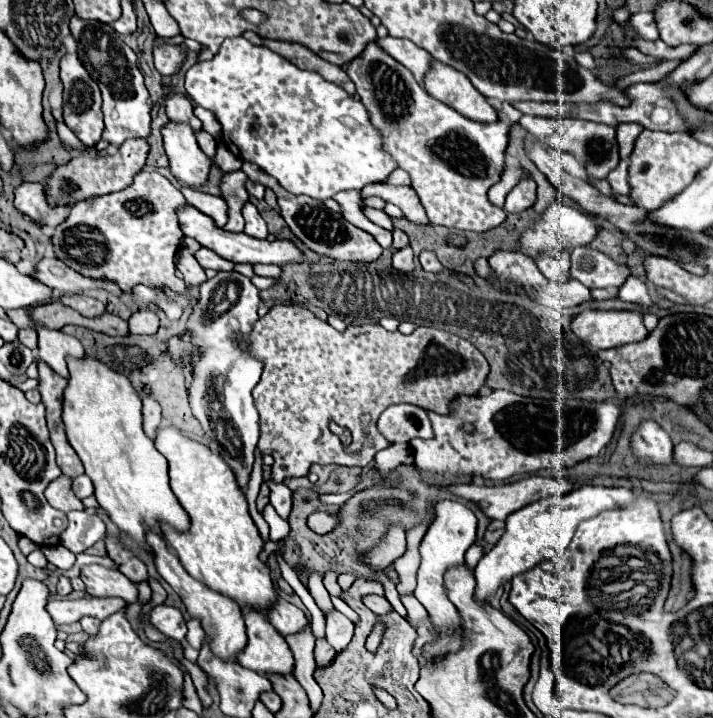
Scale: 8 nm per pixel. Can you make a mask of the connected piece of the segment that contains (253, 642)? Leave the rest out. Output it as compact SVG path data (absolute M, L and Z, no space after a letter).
M242 608L242 612L248 644L238 662L258 674L294 674L294 656L280 632L260 612L250 612L250 608Z

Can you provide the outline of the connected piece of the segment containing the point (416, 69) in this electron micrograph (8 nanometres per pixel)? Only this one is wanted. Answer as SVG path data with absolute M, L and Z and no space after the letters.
M392 36L378 38L378 44L392 58L396 58L400 64L404 64L412 72L412 76L416 78L418 84L422 84L424 76L428 74L428 70L432 66L432 56L426 50L422 50L420 46L416 46L414 42L410 42L406 38L392 38Z

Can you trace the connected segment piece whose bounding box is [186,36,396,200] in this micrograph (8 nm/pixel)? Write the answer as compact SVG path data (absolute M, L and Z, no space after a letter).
M244 36L228 38L214 58L198 60L186 72L186 92L194 104L210 110L218 118L224 144L232 154L240 160L254 162L292 194L326 200L340 190L360 190L366 184L384 182L396 168L394 160L382 152L382 136L372 128L362 102L354 100L340 86L326 82L320 74L300 70L290 60L266 46L252 44Z

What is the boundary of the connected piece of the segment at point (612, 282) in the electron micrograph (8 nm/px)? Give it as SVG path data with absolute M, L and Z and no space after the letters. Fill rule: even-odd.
M582 246L574 248L572 252L570 274L580 280L586 288L620 288L628 274L628 268L624 264L616 264L606 254L594 248Z

